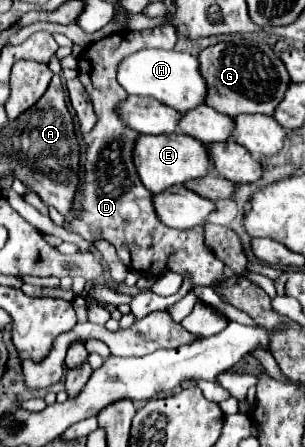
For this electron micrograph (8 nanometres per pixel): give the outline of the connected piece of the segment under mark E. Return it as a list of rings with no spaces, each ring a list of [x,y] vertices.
[[[177,132],[157,134],[157,136],[139,134],[135,140],[135,148],[133,148],[133,164],[139,174],[139,180],[153,194],[163,192],[165,188],[169,188],[173,184],[183,184],[185,180],[201,178],[211,170],[211,162],[209,162],[205,144],[201,144],[193,136],[177,134]]]

